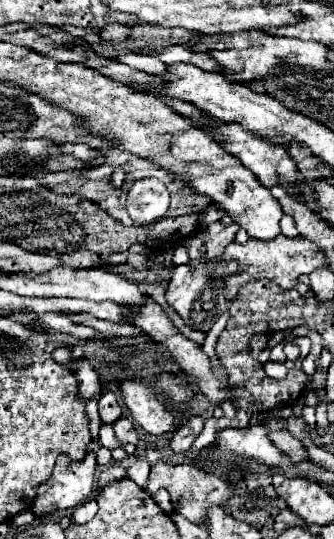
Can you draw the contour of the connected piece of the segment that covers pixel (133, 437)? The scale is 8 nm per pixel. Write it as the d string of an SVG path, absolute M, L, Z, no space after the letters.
M122 416L122 420L114 422L114 432L116 432L116 438L122 442L122 444L136 444L138 442L138 432L134 428L134 424Z

